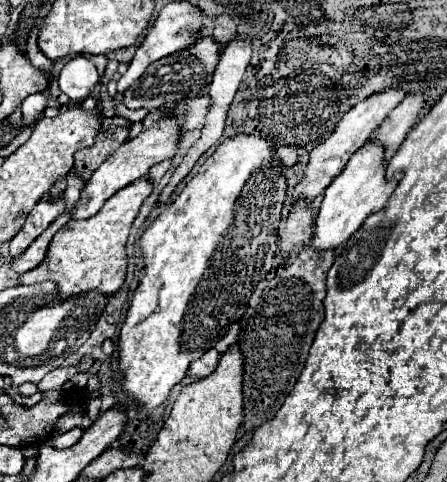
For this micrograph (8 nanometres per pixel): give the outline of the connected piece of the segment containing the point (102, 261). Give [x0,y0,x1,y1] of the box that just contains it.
[20,178,152,300]

